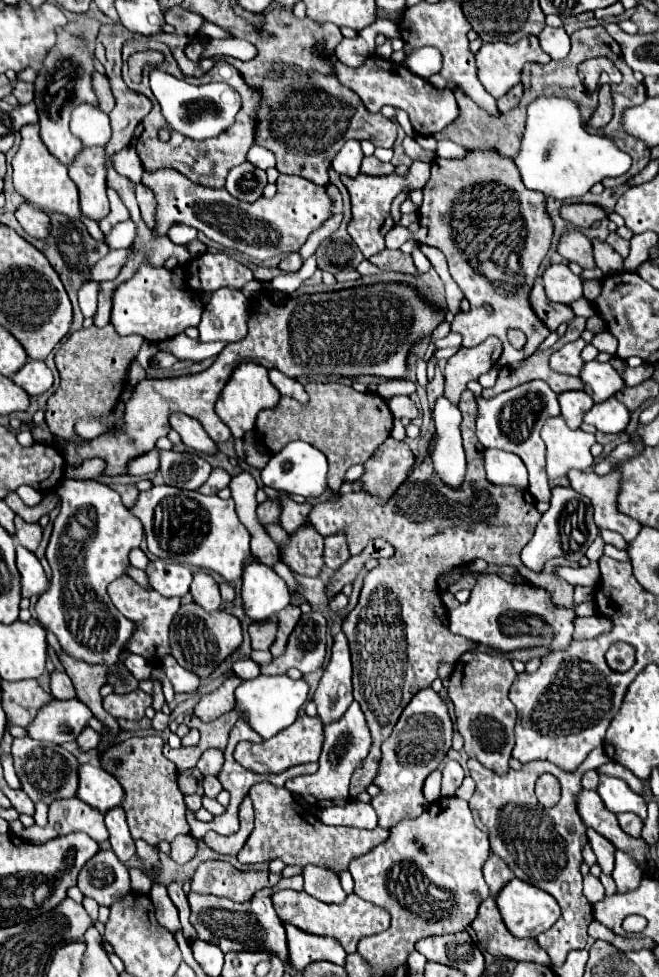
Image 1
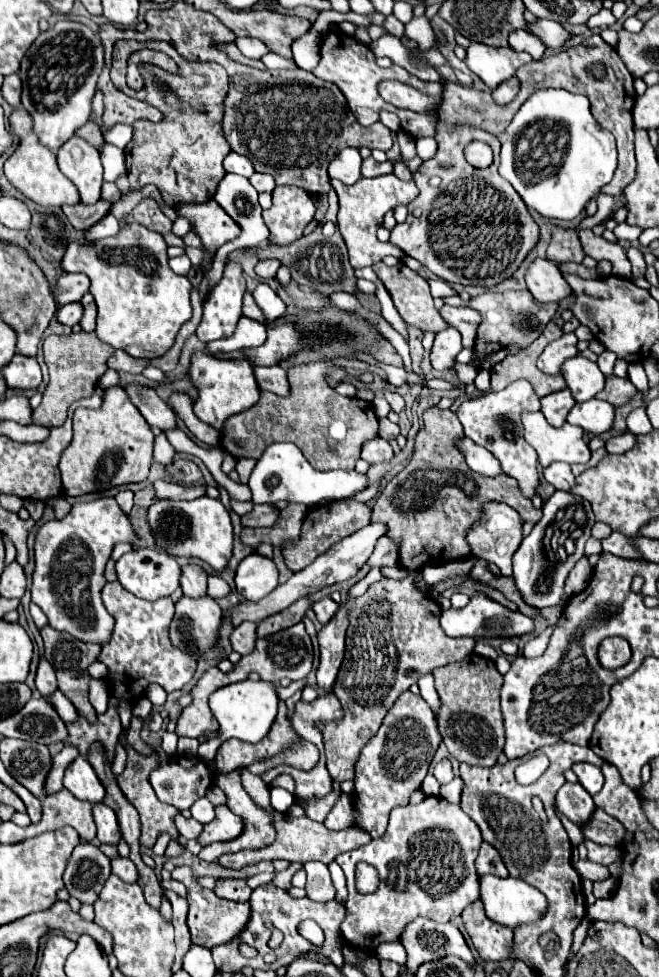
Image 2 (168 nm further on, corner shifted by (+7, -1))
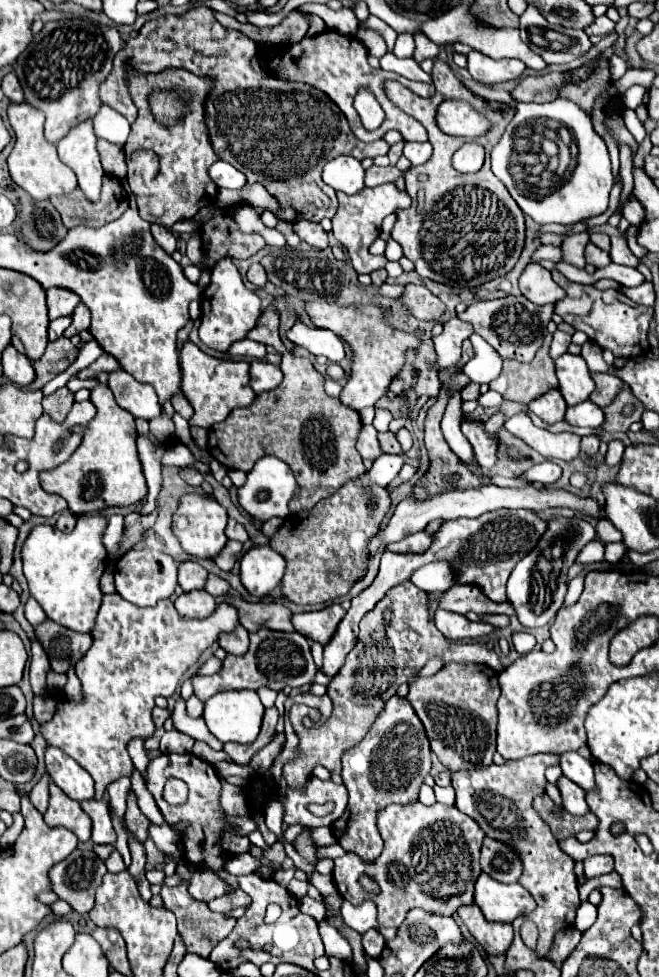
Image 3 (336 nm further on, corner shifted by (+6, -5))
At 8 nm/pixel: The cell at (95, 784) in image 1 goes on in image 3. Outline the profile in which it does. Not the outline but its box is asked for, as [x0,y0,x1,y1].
[46,746,94,800]

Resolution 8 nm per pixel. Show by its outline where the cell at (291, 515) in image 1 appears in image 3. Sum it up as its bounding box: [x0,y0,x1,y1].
[226,520,250,542]

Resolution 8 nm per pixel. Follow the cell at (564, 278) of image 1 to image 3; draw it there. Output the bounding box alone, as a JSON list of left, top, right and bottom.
[520,262,566,306]

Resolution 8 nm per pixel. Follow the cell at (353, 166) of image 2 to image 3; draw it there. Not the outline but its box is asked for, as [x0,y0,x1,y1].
[322,156,364,194]

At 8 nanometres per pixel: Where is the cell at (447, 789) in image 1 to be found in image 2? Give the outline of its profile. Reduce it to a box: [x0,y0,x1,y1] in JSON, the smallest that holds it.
[433,760,453,784]

